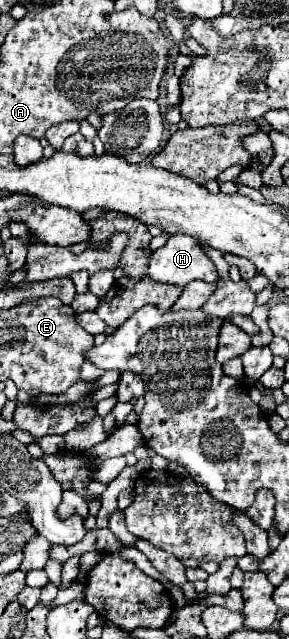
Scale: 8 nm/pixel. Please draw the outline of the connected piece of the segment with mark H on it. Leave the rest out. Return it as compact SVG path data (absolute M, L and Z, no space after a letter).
M169 236L167 244L151 252L149 278L185 286L191 280L217 282L217 270L199 242L191 236Z

